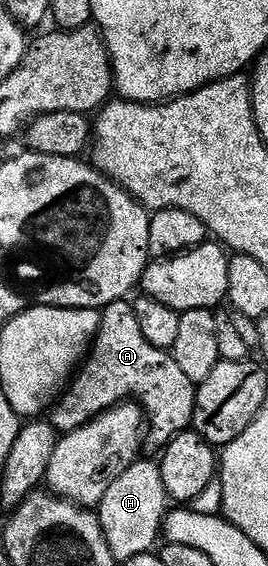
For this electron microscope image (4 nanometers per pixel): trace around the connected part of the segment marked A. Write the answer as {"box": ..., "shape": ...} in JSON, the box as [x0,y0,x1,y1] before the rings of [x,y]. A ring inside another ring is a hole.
{"box":[49,299,196,447],"shape":[[[124,299],[102,310],[99,333],[91,342],[91,348],[81,368],[74,374],[69,387],[63,390],[58,400],[51,406],[49,422],[57,434],[71,433],[92,421],[94,417],[100,417],[106,409],[132,401],[142,409],[146,424],[149,426],[145,433],[146,444],[166,447],[178,433],[186,433],[192,428],[195,419],[196,388],[196,382],[191,381],[181,371],[181,367],[177,367],[174,356],[168,350],[153,347],[153,343],[145,340],[145,335],[141,335],[141,327],[137,324],[134,304]]]}

